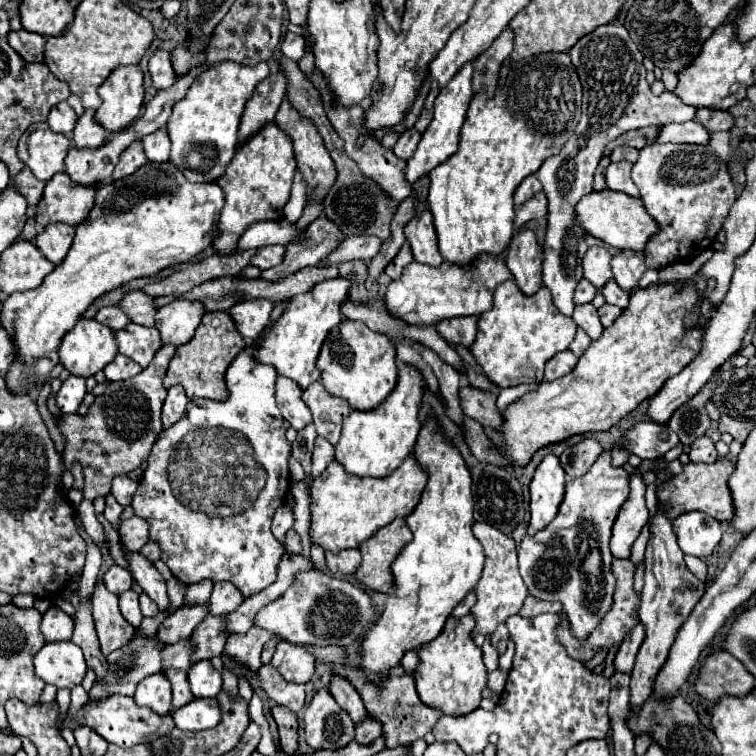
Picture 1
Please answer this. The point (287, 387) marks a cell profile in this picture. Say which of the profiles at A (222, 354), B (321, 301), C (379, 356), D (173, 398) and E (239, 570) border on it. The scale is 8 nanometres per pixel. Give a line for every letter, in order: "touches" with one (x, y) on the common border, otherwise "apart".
A: apart
B: touches (292, 380)
C: apart
D: apart
E: touches (276, 399)

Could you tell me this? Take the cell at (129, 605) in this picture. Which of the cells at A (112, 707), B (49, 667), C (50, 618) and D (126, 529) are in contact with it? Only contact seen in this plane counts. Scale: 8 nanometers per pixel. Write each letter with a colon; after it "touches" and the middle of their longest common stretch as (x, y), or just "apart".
A: apart
B: apart
C: apart
D: apart

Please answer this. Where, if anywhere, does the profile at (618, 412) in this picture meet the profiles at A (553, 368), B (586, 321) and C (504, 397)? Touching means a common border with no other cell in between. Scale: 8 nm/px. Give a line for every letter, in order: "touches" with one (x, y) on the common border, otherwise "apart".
A: touches (563, 374)
B: touches (599, 336)
C: touches (520, 397)

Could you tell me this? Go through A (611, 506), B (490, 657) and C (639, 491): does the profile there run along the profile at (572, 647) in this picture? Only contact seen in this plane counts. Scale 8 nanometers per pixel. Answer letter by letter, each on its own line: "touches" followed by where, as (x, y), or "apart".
A: touches (606, 611)
B: apart
C: touches (621, 557)

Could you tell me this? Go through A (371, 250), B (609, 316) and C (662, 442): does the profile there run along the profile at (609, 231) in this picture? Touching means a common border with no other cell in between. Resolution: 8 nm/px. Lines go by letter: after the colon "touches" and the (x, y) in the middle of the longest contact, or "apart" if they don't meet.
A: apart
B: apart
C: apart

